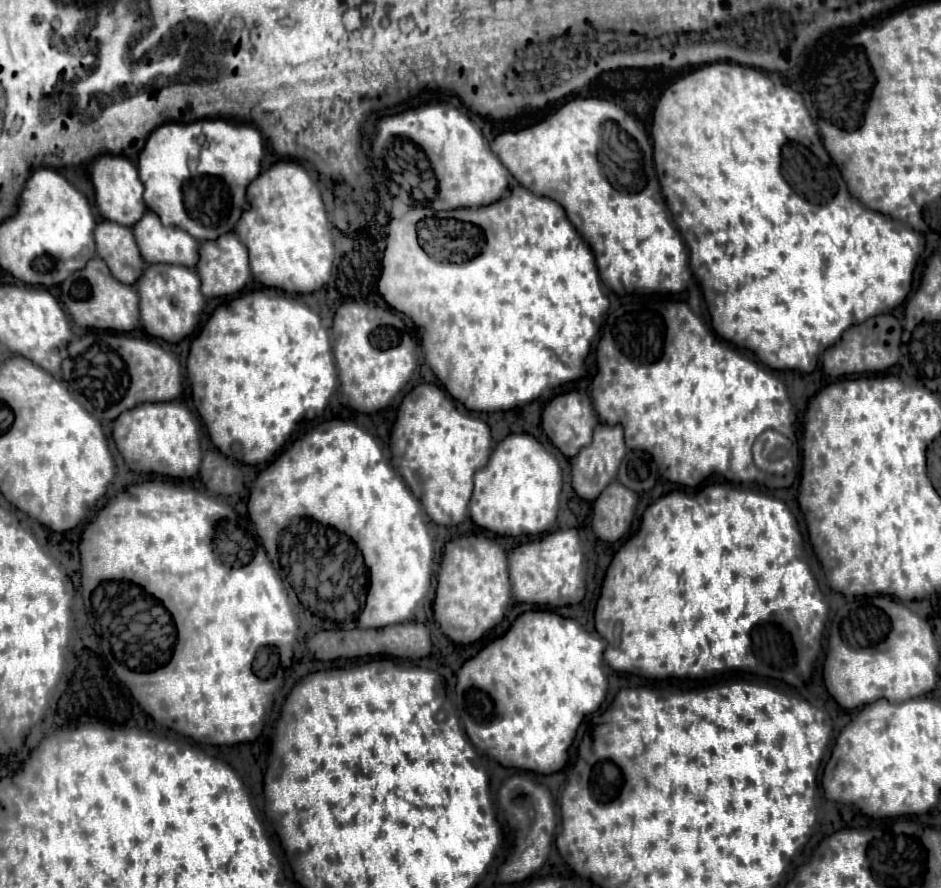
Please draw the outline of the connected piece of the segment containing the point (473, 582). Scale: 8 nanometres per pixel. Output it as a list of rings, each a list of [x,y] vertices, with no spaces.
[[[491,535],[459,537],[445,545],[445,555],[437,581],[437,597],[433,603],[435,621],[441,631],[461,645],[481,641],[503,619],[511,603],[509,563],[505,549]]]

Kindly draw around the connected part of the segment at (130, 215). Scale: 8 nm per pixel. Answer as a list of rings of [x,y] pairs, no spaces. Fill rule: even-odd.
[[[103,155],[95,159],[95,163],[91,165],[91,173],[93,173],[93,185],[95,185],[95,203],[97,203],[99,213],[105,219],[115,221],[125,227],[133,227],[147,213],[147,205],[143,201],[145,187],[139,181],[137,167],[127,157]]]

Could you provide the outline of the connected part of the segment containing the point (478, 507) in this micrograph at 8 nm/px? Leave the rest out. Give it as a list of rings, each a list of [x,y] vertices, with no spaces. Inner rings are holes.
[[[509,435],[503,439],[489,463],[475,473],[475,491],[469,513],[475,525],[505,537],[541,535],[549,531],[559,513],[561,469],[557,459],[531,435]]]

